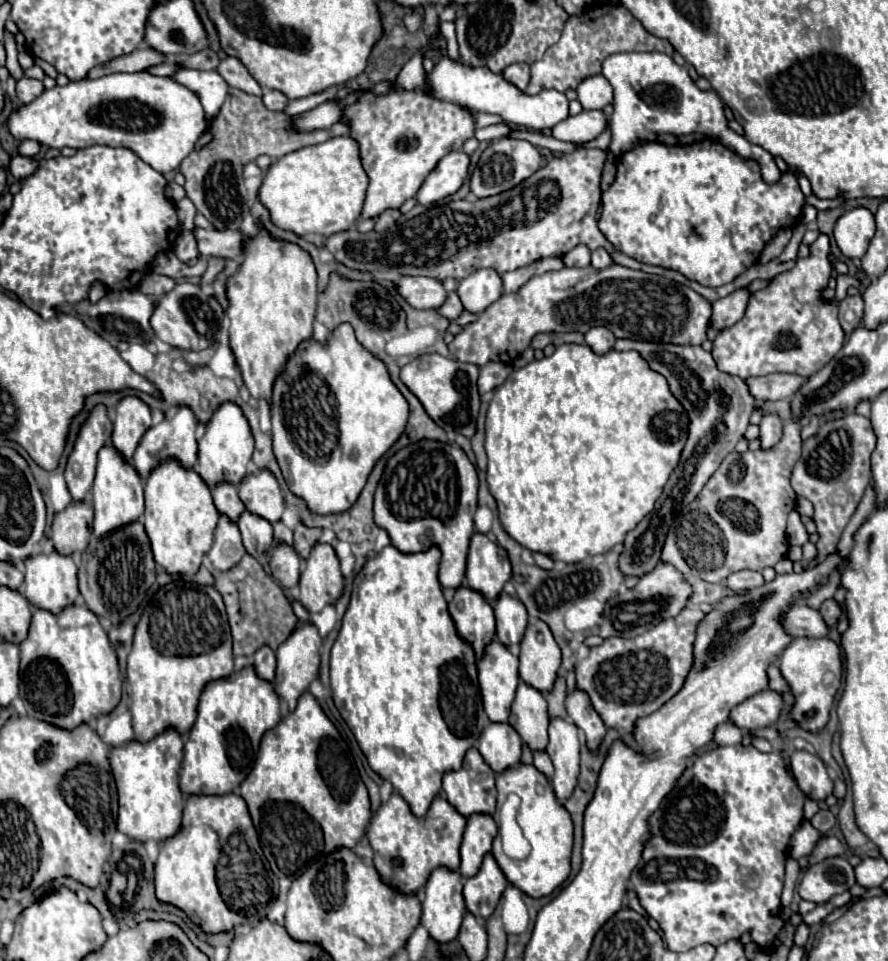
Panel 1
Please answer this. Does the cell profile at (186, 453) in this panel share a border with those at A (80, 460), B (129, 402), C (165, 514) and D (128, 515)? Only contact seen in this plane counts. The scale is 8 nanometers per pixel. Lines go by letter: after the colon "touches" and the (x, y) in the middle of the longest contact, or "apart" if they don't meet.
A: apart
B: touches (139, 442)
C: touches (164, 461)
D: touches (136, 471)

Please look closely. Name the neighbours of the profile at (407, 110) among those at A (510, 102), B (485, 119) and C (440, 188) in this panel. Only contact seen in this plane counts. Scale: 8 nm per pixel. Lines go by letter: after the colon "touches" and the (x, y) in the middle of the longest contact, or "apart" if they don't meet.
A: touches (445, 100)
B: touches (471, 116)
C: touches (434, 167)

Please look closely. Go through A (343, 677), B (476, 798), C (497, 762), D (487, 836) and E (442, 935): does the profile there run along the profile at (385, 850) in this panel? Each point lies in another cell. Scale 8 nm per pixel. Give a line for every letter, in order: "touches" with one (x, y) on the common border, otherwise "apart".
A: touches (409, 806)
B: touches (453, 807)
C: apart
D: touches (461, 844)
E: touches (440, 867)

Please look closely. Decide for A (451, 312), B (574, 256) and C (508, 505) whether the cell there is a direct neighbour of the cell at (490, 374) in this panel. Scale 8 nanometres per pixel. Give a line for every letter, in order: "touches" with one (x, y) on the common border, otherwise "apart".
A: apart
B: apart
C: touches (502, 383)

